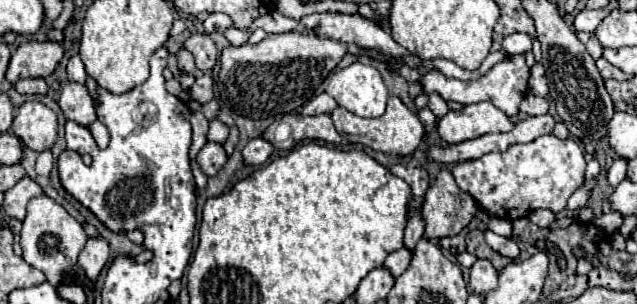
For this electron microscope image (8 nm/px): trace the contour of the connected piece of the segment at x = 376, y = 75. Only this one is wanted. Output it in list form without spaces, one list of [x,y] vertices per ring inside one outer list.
[[[362,62],[338,70],[326,92],[338,102],[338,106],[362,118],[378,118],[386,110],[388,88],[384,86],[380,72]]]

